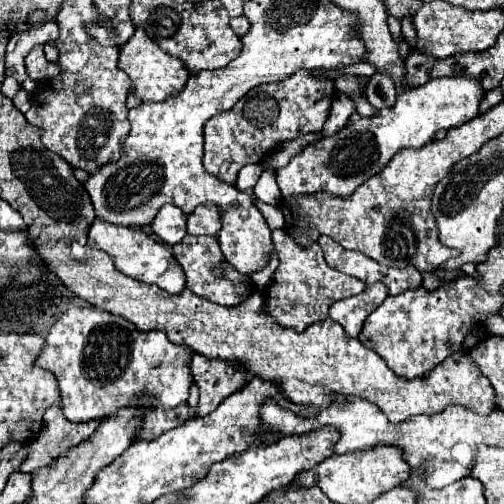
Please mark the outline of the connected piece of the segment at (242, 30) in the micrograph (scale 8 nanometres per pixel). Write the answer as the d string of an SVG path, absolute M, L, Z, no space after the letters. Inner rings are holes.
M240 15L240 17L234 17L234 19L230 19L230 27L234 29L234 33L236 33L238 37L242 37L242 35L246 35L246 33L248 33L248 29L250 29L250 23L248 23L248 19L246 19L244 15Z

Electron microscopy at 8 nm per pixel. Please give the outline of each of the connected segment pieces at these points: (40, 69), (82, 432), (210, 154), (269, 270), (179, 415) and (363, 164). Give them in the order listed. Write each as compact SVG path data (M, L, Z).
M34 47L26 57L26 71L34 81L48 81L62 73L58 63L48 63L44 57L44 47Z
M60 405L50 407L44 415L44 429L36 441L28 447L28 455L20 465L22 473L32 473L44 465L50 465L60 453L88 439L100 421L88 423L70 423L64 419Z
M308 69L296 71L286 81L264 83L250 89L230 111L212 117L204 125L206 171L224 183L236 183L238 171L244 165L260 163L278 143L320 131L324 121L330 117L334 93L334 79L314 77Z
M274 253L274 255L272 255L272 259L270 259L270 263L268 263L264 269L260 269L258 273L254 273L250 279L256 283L256 287L264 289L264 287L272 281L272 275L274 275L276 267L278 267L278 255Z
M186 403L178 405L174 409L148 409L148 413L144 417L144 427L140 431L140 439L152 441L152 439L160 437L164 431L182 425L190 417L192 417L192 411Z
M470 75L430 79L412 91L402 91L394 107L382 109L374 117L362 117L356 123L348 123L336 135L308 145L286 167L278 169L276 179L280 191L284 197L310 195L318 191L348 197L360 183L364 183L364 179L380 173L400 149L424 147L434 139L438 129L450 129L474 119L484 95L480 81Z

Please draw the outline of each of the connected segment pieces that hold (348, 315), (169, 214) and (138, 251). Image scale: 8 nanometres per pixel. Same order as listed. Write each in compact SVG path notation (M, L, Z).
M381 282L368 285L360 295L336 301L330 307L330 317L344 327L350 337L358 337L364 319L388 296L388 288Z
M164 205L152 223L152 231L168 245L176 245L186 235L186 215L176 205Z
M94 219L94 223L90 225L90 231L88 231L88 245L92 249L96 247L96 249L106 251L114 259L116 269L122 271L124 275L130 275L144 283L154 283L168 293L180 293L186 287L184 271L172 257L170 249L166 245L160 245L158 241L154 241L144 231L132 231L130 227L120 227L120 225L102 221L102 219Z

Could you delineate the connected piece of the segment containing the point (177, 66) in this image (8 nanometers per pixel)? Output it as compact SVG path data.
M136 29L136 33L130 37L130 41L120 49L118 67L124 73L128 73L130 81L136 89L136 97L140 97L142 101L164 101L168 97L174 97L184 89L184 85L190 77L186 65L180 59L164 53L158 47L158 43L146 35L144 29Z

